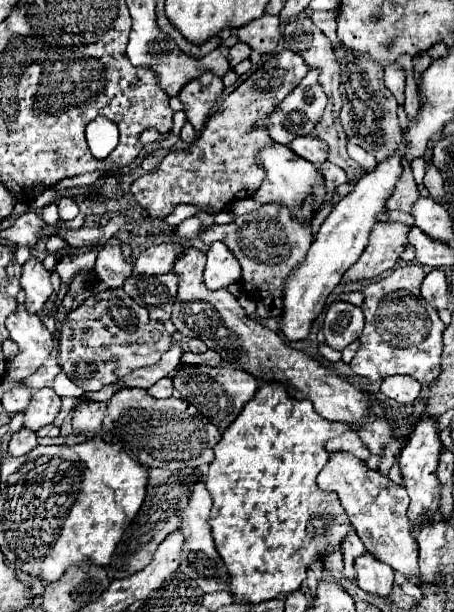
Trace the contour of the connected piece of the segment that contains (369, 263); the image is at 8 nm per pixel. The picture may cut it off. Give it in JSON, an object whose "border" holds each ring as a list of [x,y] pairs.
{"border":[[[377,223],[371,231],[369,245],[353,265],[353,281],[373,279],[391,269],[397,263],[401,251],[407,247],[411,229],[413,227],[403,223]]]}

